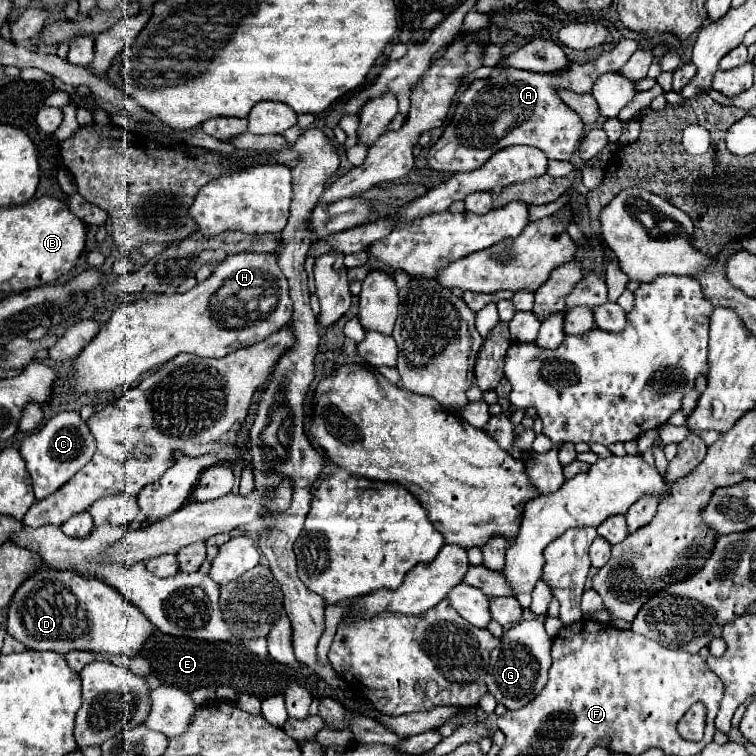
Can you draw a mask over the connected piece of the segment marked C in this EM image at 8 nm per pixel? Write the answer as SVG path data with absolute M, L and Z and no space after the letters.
M66 411L52 417L40 431L28 435L22 441L20 453L26 461L26 469L30 473L36 499L46 499L54 491L58 491L64 483L68 483L74 473L78 473L94 455L96 441L88 429L88 425L80 419L78 413Z

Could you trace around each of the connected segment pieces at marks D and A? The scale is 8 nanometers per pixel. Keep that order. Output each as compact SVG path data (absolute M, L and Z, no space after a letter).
M40 571L34 573L34 577L26 579L14 593L8 611L8 635L22 641L30 651L54 651L62 655L70 651L96 651L132 659L140 655L146 641L154 635L154 625L144 617L144 613L140 613L140 609L136 609L126 597L122 597L118 589L106 585L104 581L82 579L70 571Z
M620 39L612 51L602 53L598 59L584 65L570 63L570 69L564 73L540 75L530 71L502 69L494 77L472 81L462 93L450 125L444 129L438 143L428 151L428 167L434 173L474 171L484 165L488 157L508 145L530 145L544 151L548 159L570 161L582 141L584 123L576 111L560 101L554 87L560 85L576 93L588 93L596 77L608 71L618 71L636 49L636 41Z

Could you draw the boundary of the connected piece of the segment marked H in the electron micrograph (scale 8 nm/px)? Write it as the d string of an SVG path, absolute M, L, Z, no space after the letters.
M238 253L224 259L214 273L198 283L188 293L156 295L120 307L106 325L100 327L94 341L90 341L74 363L74 387L78 391L114 391L116 387L132 385L140 375L164 365L180 353L194 353L200 357L224 357L230 351L250 347L270 333L282 329L292 317L292 301L288 297L288 283L278 267L276 255L266 253Z

